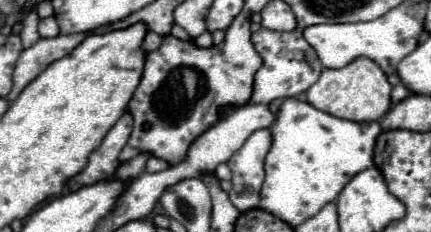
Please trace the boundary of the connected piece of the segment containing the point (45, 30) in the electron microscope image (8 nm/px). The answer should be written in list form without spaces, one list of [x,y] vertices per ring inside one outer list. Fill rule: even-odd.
[[[44,18],[44,20],[40,20],[38,30],[40,30],[40,36],[42,36],[42,38],[60,36],[60,26],[56,24],[56,20],[54,20],[54,18]]]

